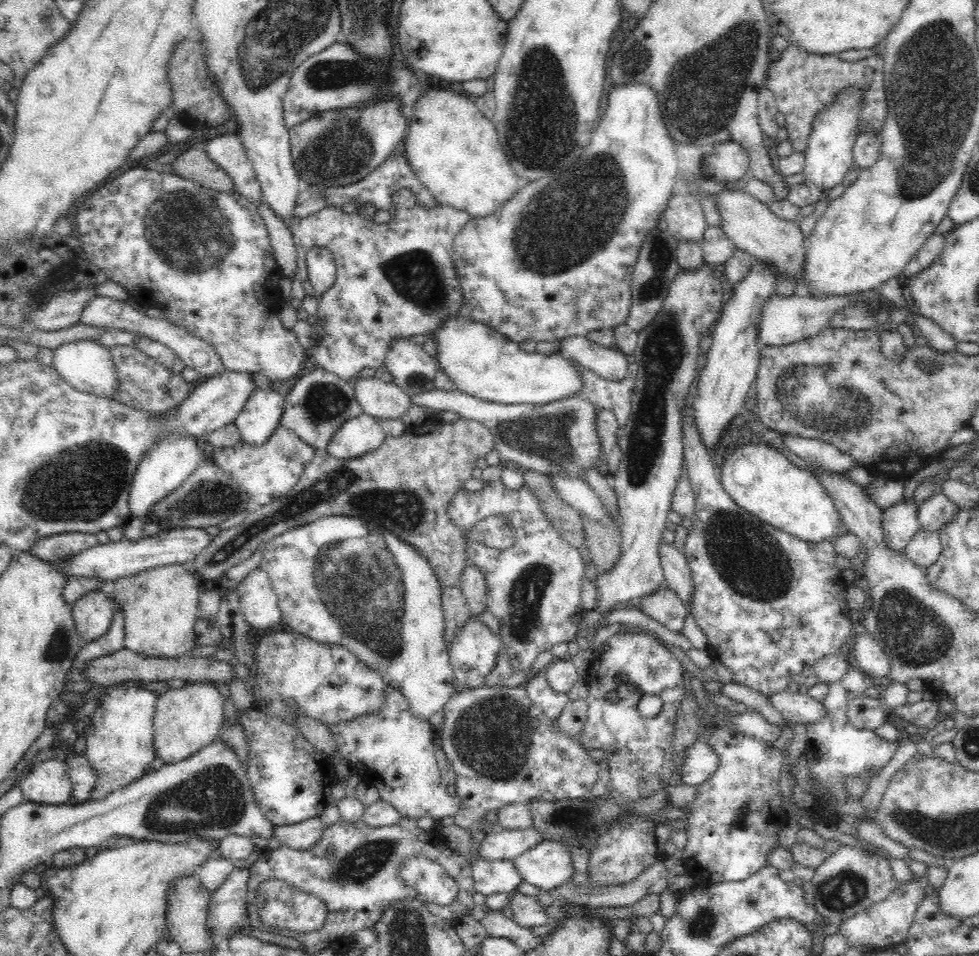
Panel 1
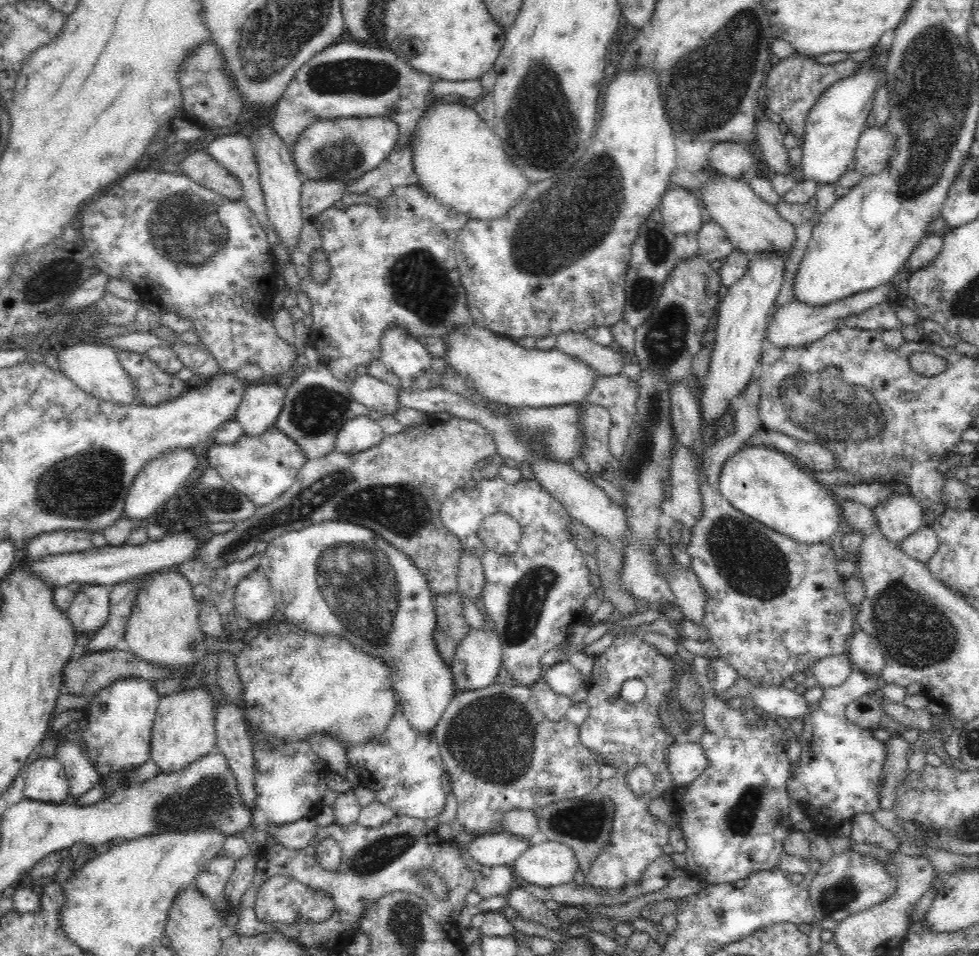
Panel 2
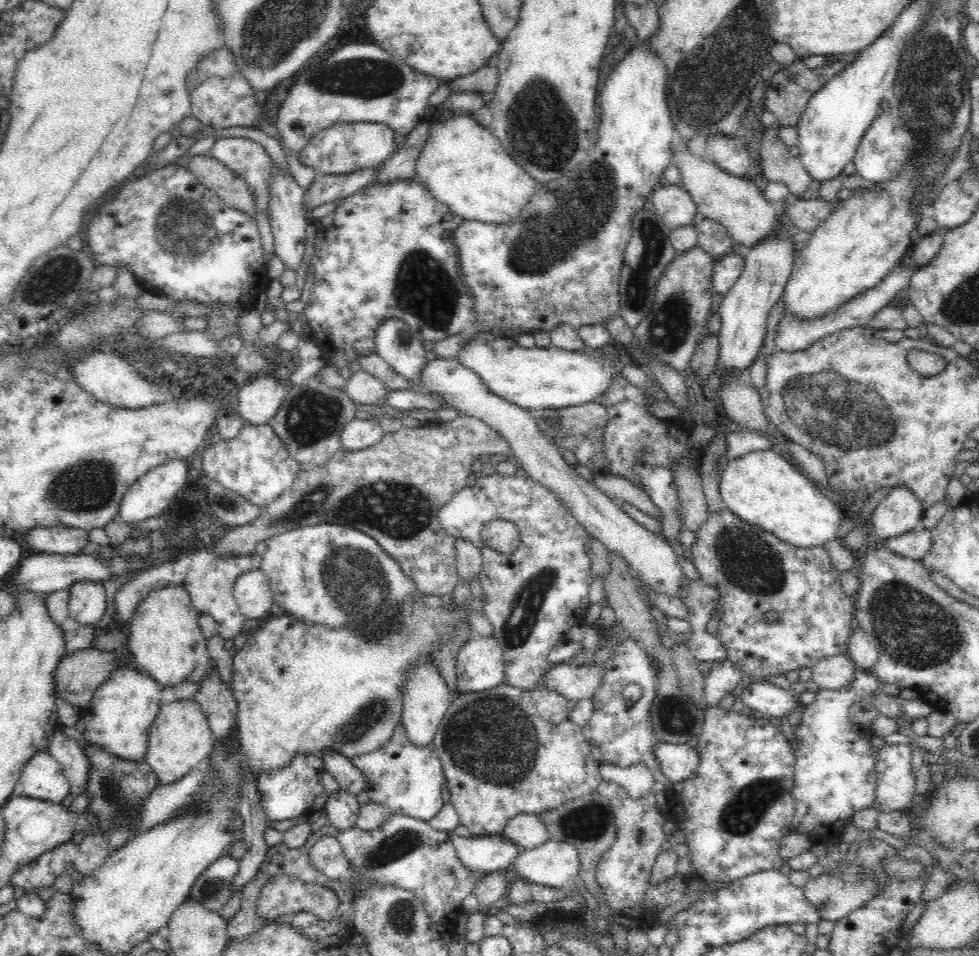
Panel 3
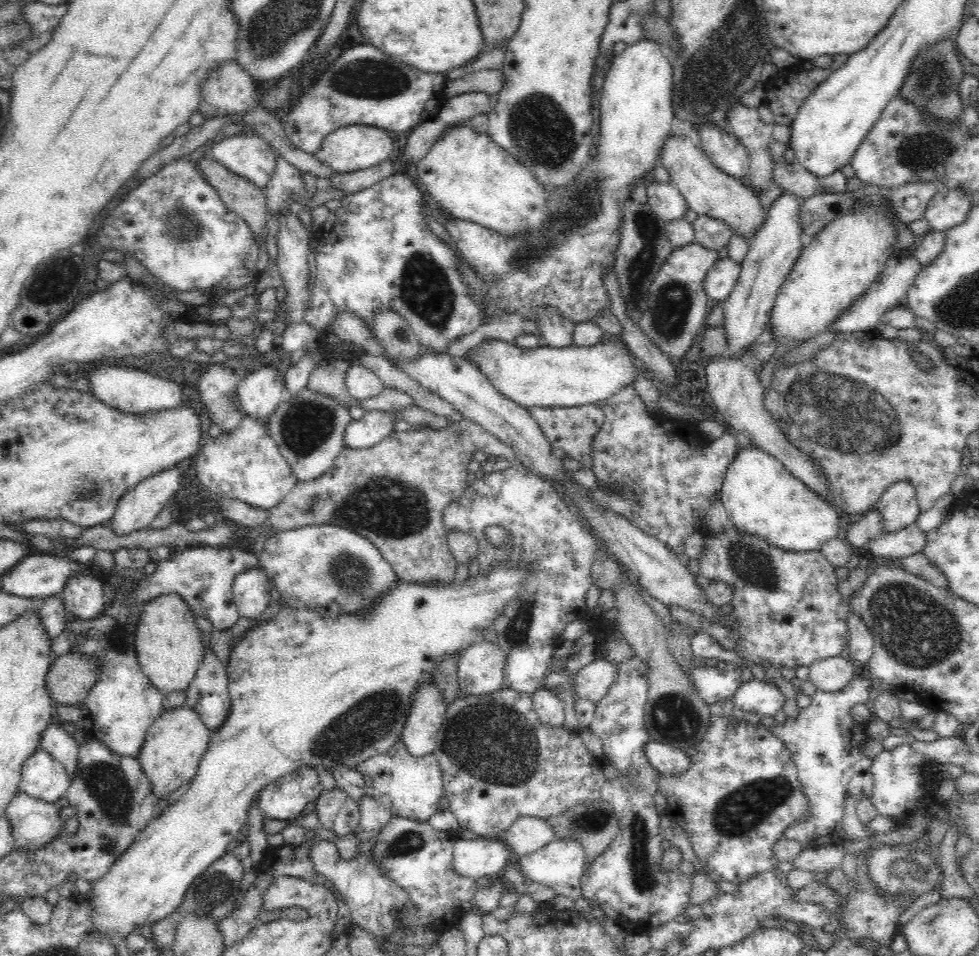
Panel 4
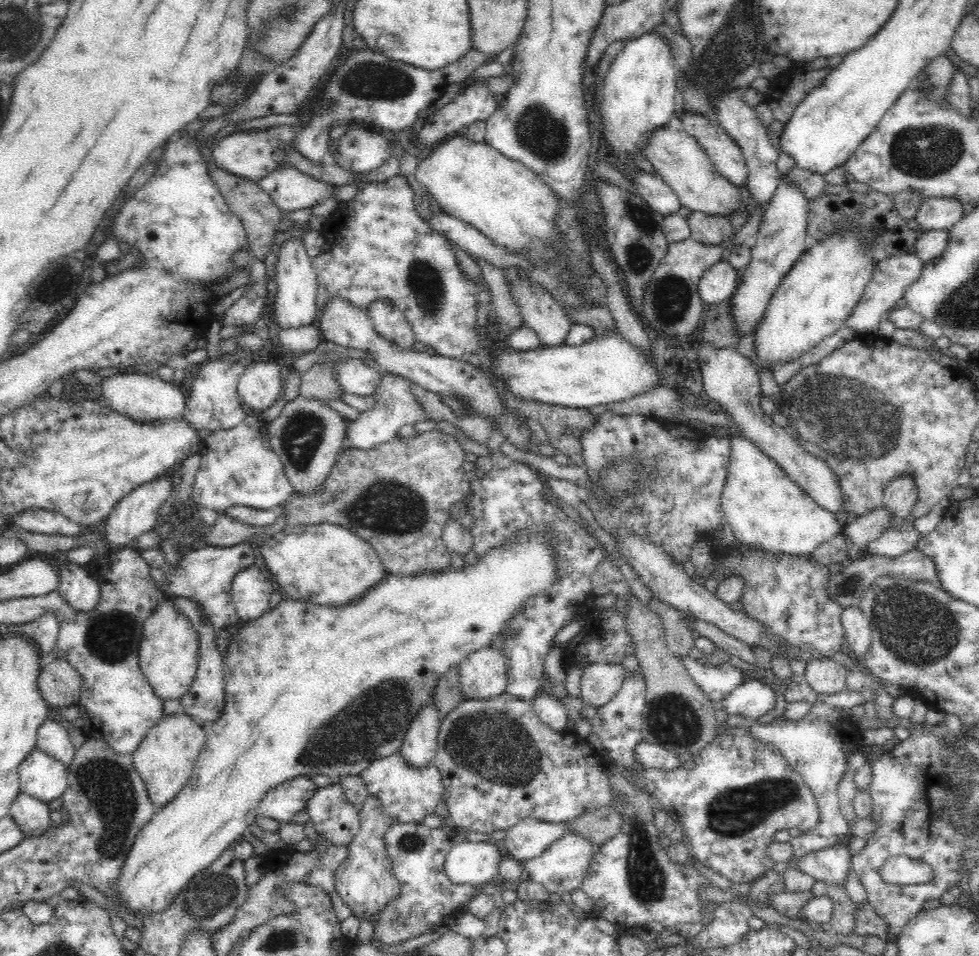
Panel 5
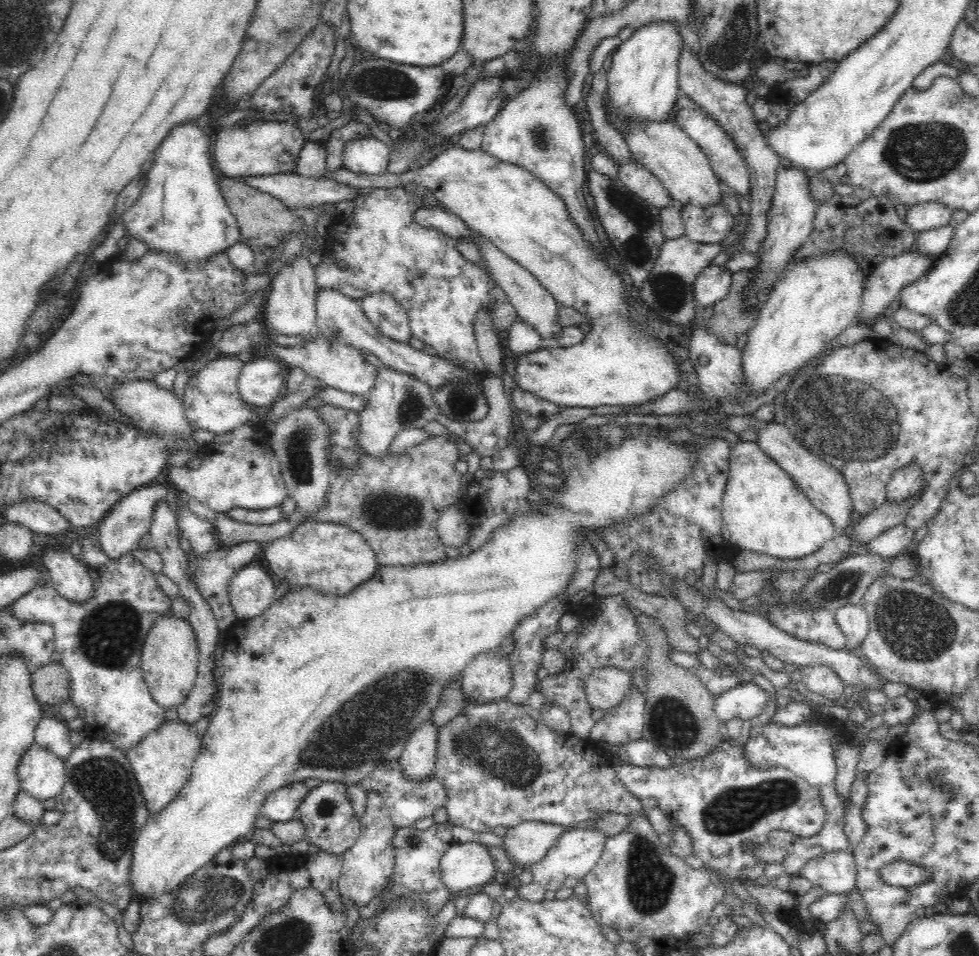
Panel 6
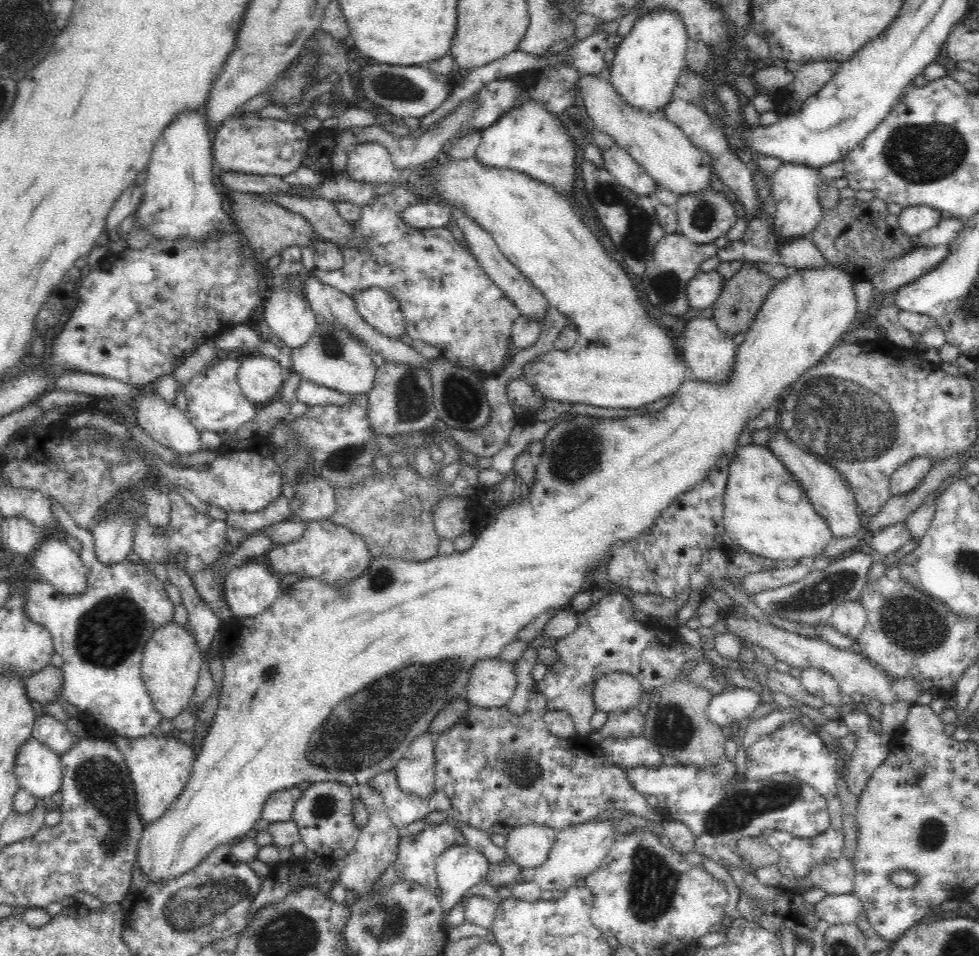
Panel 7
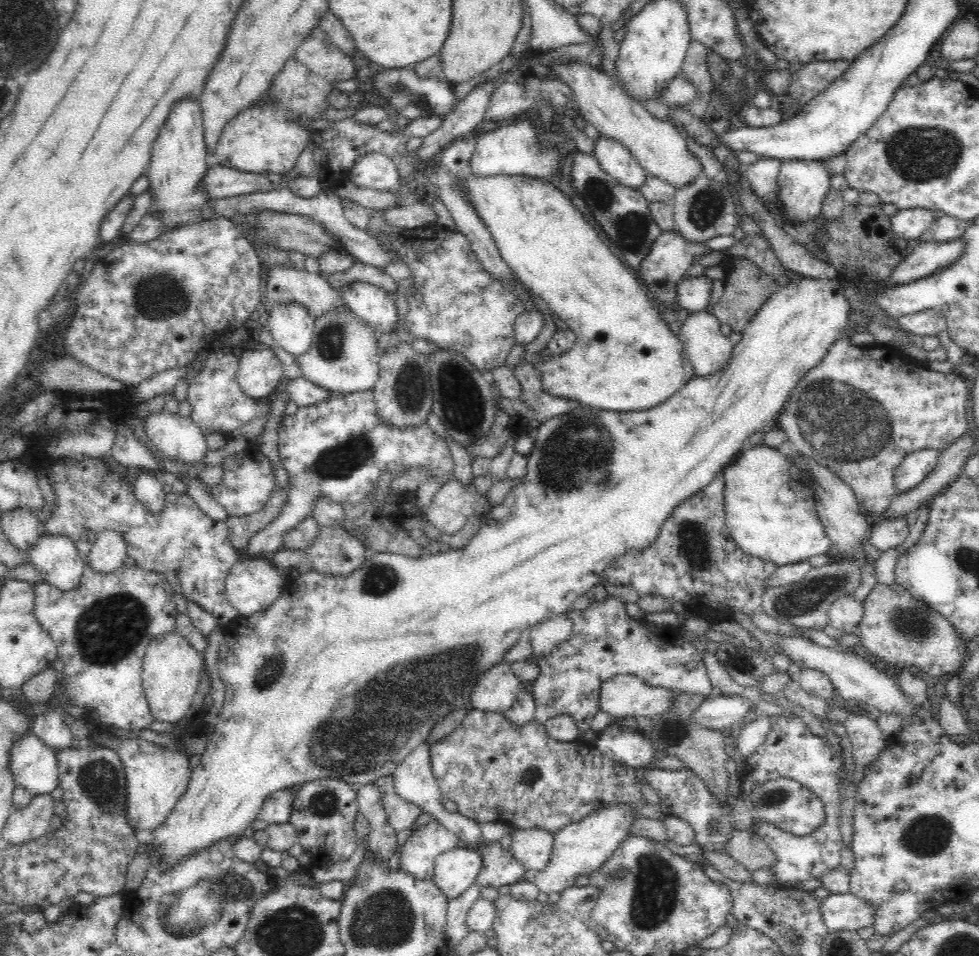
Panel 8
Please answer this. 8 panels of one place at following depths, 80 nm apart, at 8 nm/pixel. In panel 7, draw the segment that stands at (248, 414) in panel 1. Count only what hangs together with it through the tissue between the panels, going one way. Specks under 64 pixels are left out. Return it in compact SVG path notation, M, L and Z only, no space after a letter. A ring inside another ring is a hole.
M251 353L240 362L240 368L237 370L237 381L244 393L244 396L250 402L268 402L276 398L280 393L279 388L285 382L282 379L284 373L280 363L264 354Z

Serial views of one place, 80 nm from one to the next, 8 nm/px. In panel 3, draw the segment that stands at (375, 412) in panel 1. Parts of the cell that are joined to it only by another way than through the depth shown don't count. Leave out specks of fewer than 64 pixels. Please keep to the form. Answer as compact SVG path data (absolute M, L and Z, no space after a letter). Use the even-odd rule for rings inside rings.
M359 369L352 372L344 388L350 399L358 404L380 404L389 388L375 376Z

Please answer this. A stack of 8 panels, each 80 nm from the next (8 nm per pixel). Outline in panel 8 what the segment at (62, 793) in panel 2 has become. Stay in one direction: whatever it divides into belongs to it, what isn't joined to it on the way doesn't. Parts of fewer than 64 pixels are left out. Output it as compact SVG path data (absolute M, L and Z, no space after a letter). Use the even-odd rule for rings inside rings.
M34 733L20 736L10 746L10 762L8 768L17 785L23 786L33 795L51 793L59 784L59 770L54 749L46 746Z

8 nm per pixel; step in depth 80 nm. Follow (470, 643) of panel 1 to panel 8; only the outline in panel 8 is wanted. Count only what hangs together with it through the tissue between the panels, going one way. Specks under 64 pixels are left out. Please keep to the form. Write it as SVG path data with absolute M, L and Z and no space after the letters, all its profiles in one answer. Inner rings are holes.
M497 664L479 676L469 707L484 712L504 712L516 702L521 684L510 664Z

